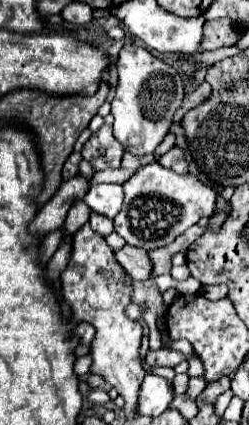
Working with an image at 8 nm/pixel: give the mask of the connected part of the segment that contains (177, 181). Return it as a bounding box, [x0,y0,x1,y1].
[113,162,217,250]

